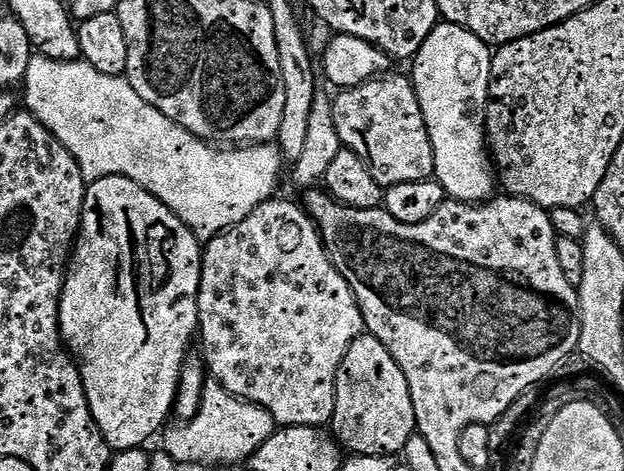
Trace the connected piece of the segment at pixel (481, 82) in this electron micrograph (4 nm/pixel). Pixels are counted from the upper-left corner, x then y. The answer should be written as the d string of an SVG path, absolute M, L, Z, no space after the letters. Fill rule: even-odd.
M438 22L435 30L427 34L427 42L418 50L411 61L411 79L413 89L419 98L423 118L427 122L427 134L435 150L433 176L443 186L446 197L464 204L479 204L494 195L495 165L491 159L487 137L485 135L485 112L489 109L489 83L493 52L490 45L482 42L478 36L471 34L458 24Z

